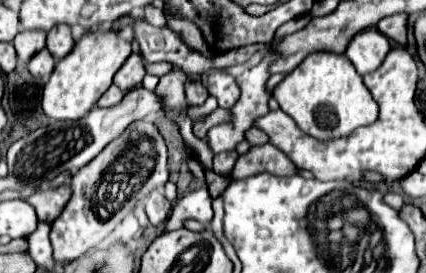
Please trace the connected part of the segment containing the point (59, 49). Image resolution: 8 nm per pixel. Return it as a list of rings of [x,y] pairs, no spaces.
[[[58,24],[48,32],[48,40],[46,40],[46,48],[52,52],[52,56],[56,60],[64,58],[72,48],[74,48],[74,40],[70,34],[70,26],[66,24]]]

